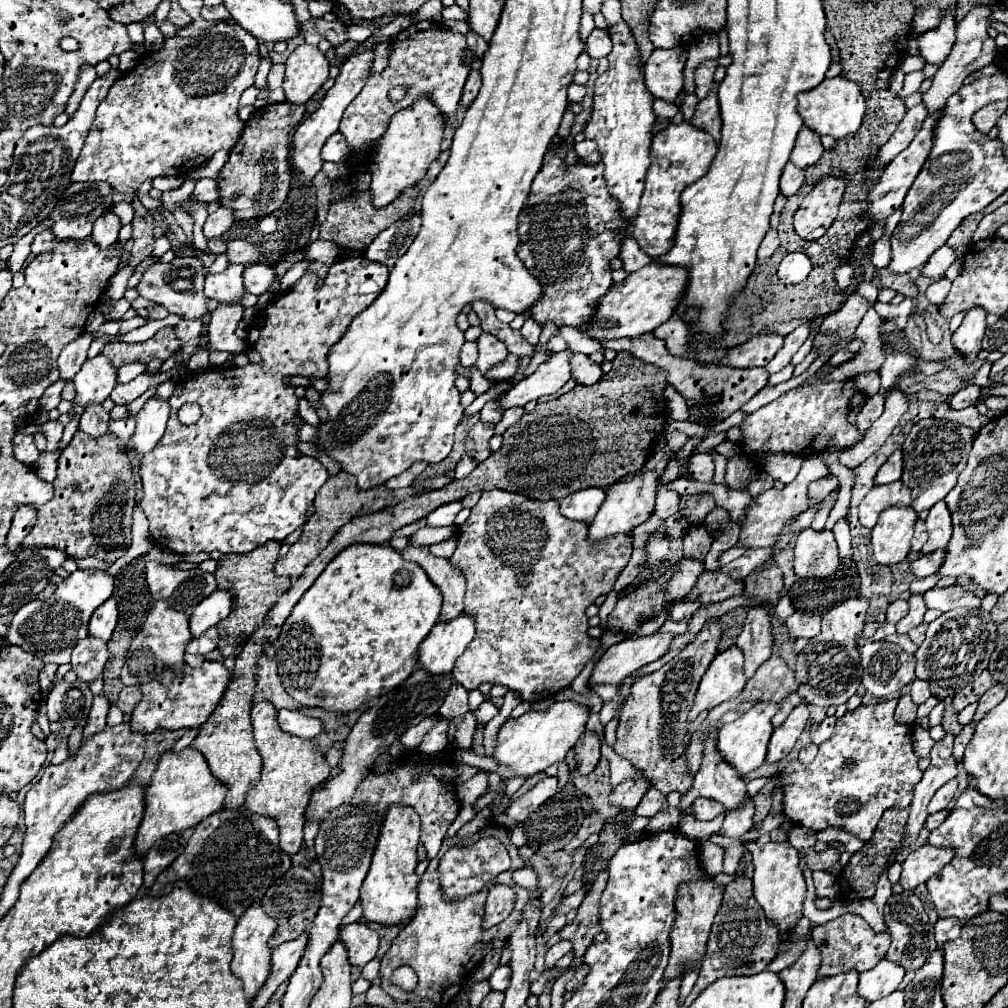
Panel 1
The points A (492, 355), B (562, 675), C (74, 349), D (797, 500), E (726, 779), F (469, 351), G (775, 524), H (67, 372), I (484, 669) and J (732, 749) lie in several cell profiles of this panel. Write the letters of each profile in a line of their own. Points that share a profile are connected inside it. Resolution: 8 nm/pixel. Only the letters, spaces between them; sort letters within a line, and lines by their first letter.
A
B I
C H
D G
E
F
J

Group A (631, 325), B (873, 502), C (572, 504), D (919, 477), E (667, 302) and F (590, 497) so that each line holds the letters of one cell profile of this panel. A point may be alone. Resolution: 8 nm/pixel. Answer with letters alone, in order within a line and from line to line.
A E
B
C F
D

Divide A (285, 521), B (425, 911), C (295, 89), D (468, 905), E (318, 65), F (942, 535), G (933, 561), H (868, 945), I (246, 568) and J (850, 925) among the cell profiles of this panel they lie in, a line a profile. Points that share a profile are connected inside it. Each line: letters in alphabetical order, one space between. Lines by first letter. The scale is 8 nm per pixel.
A
B D
C E
F
G
H J
I

